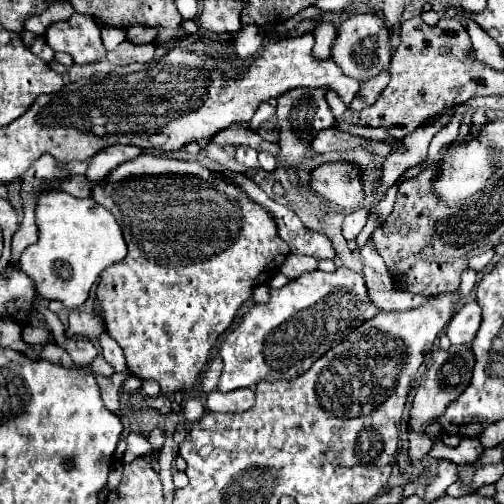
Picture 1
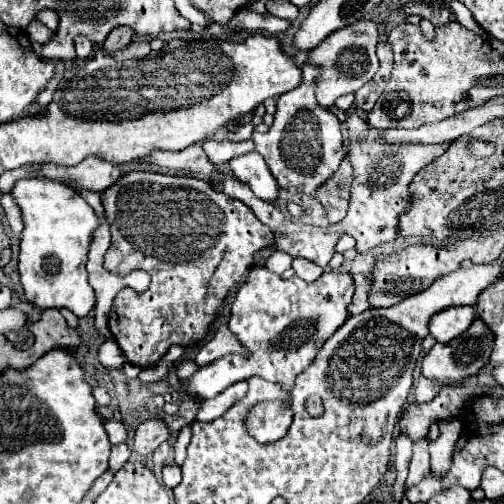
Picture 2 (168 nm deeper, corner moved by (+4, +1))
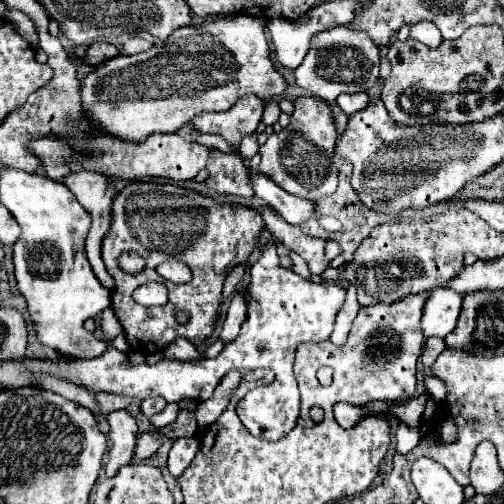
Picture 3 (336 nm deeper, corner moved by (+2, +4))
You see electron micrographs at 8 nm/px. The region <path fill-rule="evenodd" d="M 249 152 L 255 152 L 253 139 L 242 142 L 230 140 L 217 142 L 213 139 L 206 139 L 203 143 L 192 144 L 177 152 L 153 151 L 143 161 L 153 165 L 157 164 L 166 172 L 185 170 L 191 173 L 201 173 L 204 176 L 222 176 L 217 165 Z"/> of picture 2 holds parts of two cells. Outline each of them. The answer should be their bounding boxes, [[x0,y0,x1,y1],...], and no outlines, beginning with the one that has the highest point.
[[201,139,255,165],[143,143,222,176]]

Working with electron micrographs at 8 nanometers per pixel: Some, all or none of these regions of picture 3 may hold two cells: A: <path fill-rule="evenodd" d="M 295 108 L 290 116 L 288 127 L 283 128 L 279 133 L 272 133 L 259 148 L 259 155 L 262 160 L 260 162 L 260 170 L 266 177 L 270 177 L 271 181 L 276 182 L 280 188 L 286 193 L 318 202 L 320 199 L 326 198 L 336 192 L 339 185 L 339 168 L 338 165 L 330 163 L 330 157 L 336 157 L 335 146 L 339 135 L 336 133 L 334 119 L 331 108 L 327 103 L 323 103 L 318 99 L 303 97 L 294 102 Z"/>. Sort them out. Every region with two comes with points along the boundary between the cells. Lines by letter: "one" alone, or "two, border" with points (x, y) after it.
A: one

